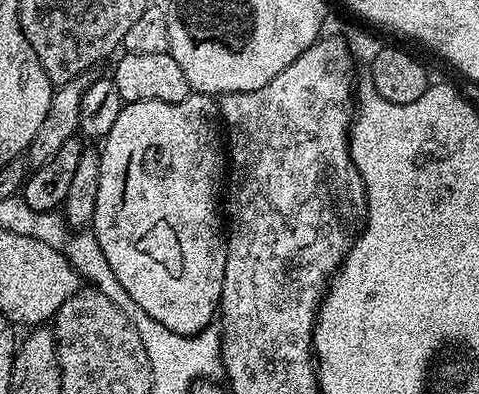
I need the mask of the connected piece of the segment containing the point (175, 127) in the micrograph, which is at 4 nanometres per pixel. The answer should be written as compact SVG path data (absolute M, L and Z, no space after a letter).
M190 93L183 101L168 103L167 101L135 101L125 103L119 117L115 117L115 125L111 125L105 148L100 148L101 168L99 169L99 197L95 197L95 213L91 230L99 241L99 249L103 249L103 257L111 264L115 277L119 277L119 285L127 289L127 297L147 313L159 325L171 329L171 333L180 335L198 335L214 322L221 306L223 293L223 277L227 261L227 231L223 226L223 184L227 179L227 147L223 142L223 127L219 122L219 103L214 96Z

